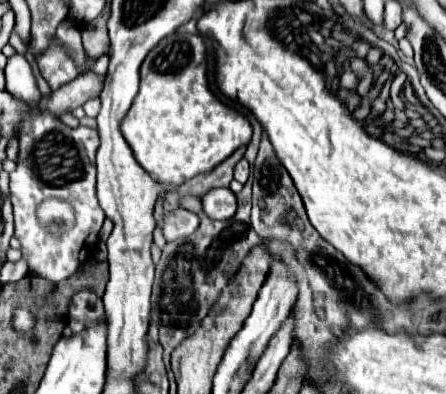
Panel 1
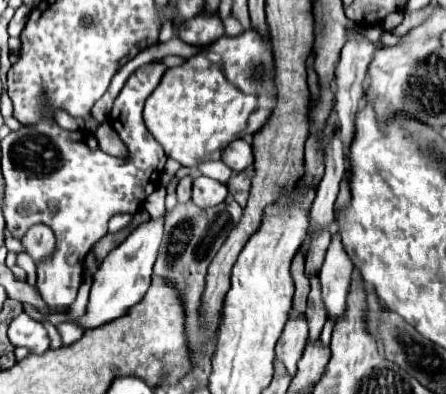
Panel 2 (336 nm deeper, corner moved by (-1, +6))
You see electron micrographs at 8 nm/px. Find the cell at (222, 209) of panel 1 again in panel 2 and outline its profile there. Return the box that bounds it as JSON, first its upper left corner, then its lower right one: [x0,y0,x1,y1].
[193,176,227,208]

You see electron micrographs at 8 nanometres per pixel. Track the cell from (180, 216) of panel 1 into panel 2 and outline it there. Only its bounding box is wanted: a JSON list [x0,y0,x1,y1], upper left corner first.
[177,176,193,204]

